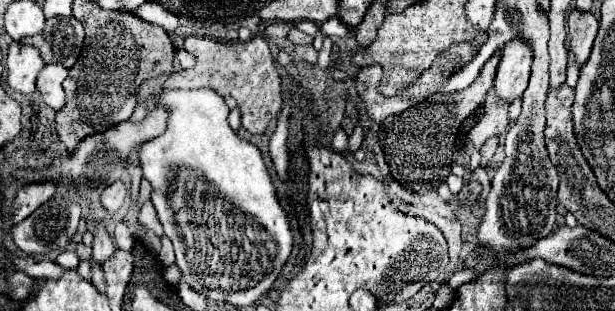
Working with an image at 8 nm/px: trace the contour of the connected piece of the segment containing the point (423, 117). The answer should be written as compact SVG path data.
M497 52L495 56L487 60L487 64L481 68L481 74L469 88L461 92L453 92L453 94L437 92L429 96L425 102L405 110L403 114L385 118L381 122L377 136L383 148L385 160L389 164L389 172L403 188L421 194L421 192L437 188L451 174L451 164L455 154L455 136L461 124L485 102L485 96L491 90L495 80L495 70L501 58L499 54L501 52Z

